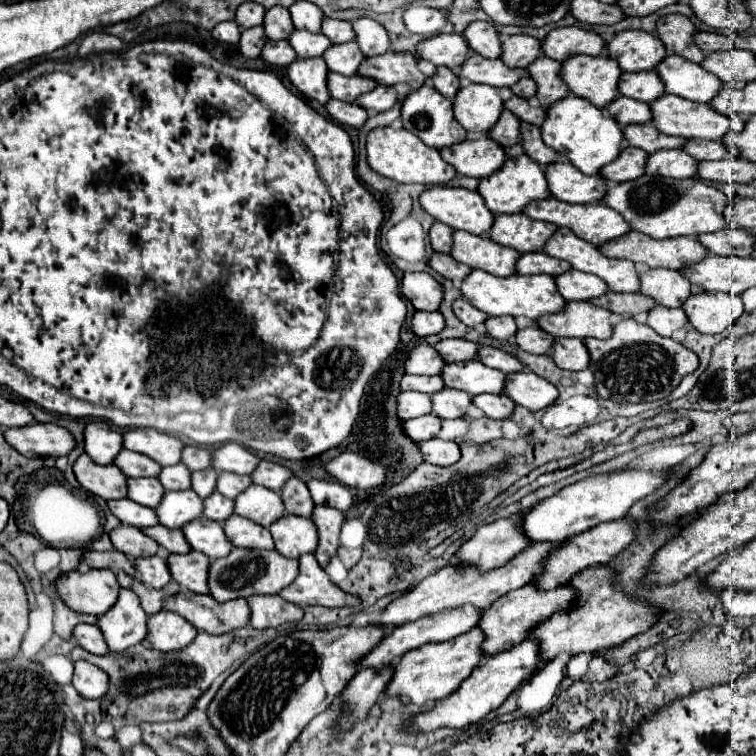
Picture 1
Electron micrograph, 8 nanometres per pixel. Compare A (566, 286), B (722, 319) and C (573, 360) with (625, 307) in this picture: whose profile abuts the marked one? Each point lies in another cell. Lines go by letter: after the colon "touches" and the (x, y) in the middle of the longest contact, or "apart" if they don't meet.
A: touches (598, 296)
B: apart
C: apart

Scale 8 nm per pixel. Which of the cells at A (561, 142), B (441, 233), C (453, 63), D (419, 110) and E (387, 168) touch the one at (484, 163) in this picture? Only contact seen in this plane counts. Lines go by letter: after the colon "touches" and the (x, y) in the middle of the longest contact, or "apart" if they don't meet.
A: apart
B: apart
C: apart
D: touches (453, 144)
E: touches (447, 162)

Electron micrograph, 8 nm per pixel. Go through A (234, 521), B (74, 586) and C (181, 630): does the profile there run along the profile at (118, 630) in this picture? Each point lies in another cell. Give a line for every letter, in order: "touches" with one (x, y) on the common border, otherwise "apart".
A: apart
B: touches (112, 605)
C: touches (146, 631)

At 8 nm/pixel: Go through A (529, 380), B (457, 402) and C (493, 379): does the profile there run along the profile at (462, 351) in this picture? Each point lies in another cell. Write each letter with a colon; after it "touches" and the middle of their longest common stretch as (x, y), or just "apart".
A: apart
B: apart
C: touches (460, 360)

